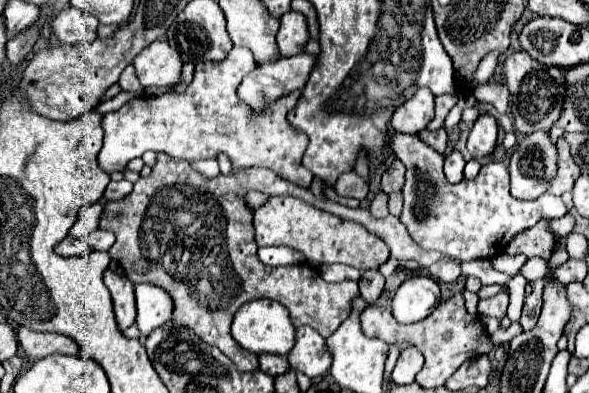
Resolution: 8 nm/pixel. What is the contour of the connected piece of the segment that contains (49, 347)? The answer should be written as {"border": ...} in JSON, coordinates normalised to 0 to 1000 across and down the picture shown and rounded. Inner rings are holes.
{"border":[[[32,832],[29,863],[53,913],[73,913],[87,898],[107,898],[107,903],[131,903],[134,883],[124,863],[100,852],[100,847],[63,847],[49,832]]]}

